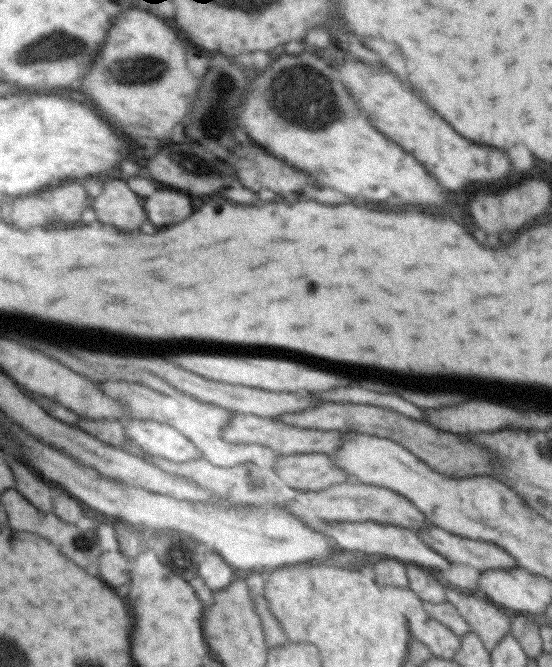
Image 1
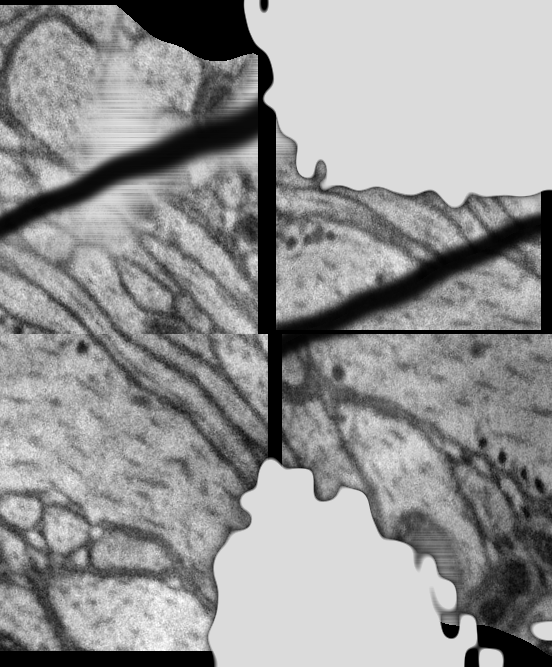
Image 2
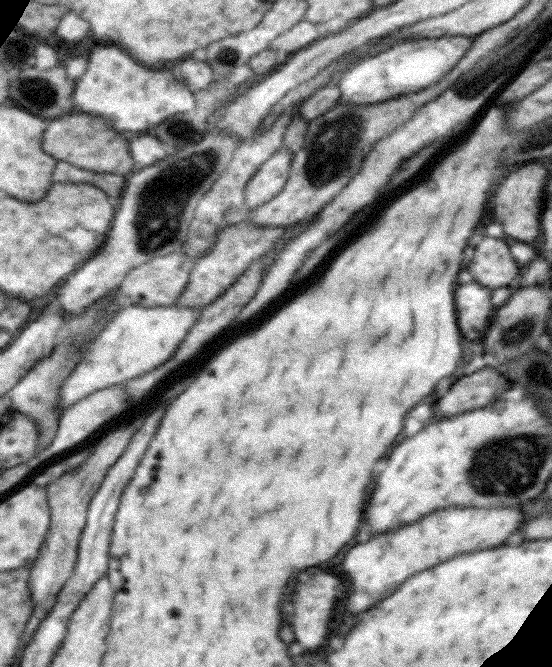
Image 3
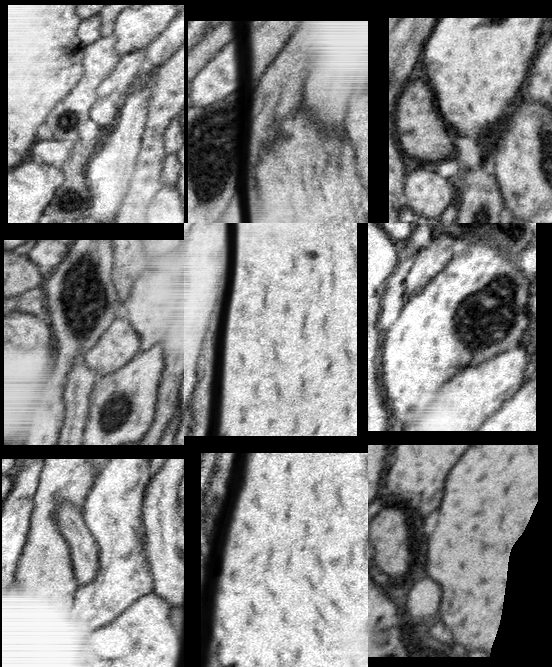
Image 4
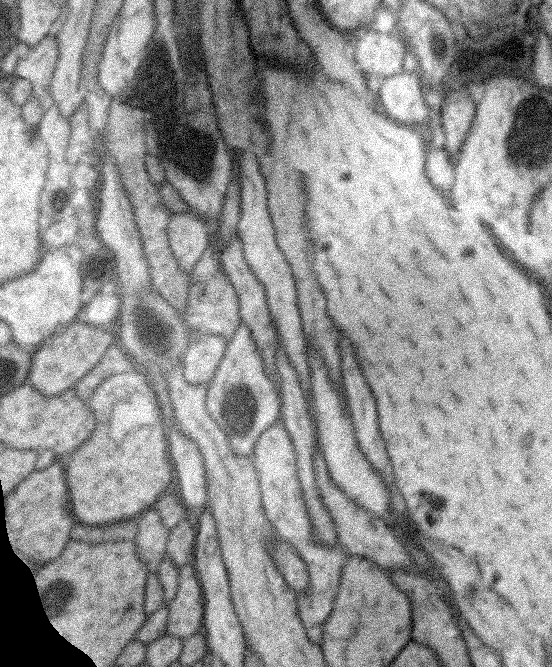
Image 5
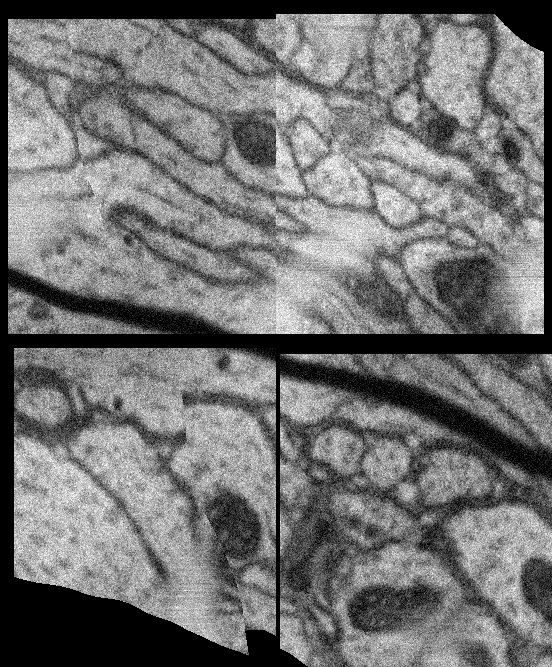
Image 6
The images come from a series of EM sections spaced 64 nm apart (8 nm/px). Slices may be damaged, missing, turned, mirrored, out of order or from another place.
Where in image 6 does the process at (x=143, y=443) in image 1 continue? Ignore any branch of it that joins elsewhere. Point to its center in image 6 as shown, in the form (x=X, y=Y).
(x=398, y=210)

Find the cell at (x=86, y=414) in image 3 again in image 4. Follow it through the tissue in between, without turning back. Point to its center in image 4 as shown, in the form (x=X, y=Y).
(x=113, y=514)

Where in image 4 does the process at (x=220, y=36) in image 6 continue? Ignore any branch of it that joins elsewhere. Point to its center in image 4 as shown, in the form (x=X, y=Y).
(x=81, y=301)

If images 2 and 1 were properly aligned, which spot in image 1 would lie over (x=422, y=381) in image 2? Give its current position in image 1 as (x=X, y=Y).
(x=352, y=238)

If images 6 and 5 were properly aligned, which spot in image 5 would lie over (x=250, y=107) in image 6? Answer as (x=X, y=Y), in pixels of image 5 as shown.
(x=220, y=433)

